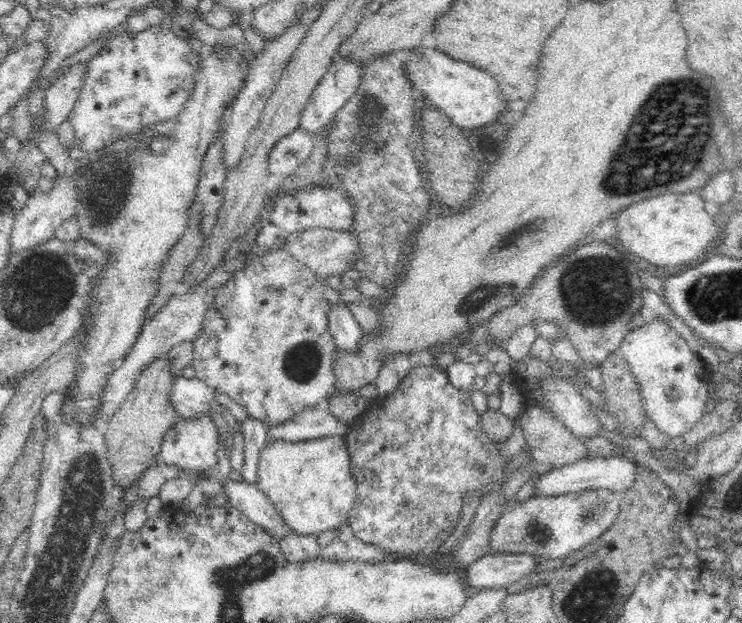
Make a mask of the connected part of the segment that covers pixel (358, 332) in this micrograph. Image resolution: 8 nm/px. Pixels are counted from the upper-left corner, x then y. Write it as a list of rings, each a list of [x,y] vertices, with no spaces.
[[[332,305],[328,310],[329,330],[337,350],[356,354],[363,340],[363,331],[355,316],[344,305]]]

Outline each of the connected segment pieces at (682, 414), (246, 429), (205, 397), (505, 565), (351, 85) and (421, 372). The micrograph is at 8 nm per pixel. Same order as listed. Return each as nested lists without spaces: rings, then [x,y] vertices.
[[[660,318],[642,328],[629,330],[619,348],[630,365],[644,402],[644,418],[651,419],[660,433],[676,438],[694,428],[707,411],[711,398],[708,383],[723,383],[723,368],[710,371],[696,358],[688,342]]]
[[[248,416],[241,424],[244,438],[244,464],[240,472],[244,481],[255,484],[258,480],[260,454],[266,447],[266,434],[269,434],[268,430],[271,426],[252,416]]]
[[[175,377],[172,382],[171,402],[175,411],[185,418],[223,411],[223,406],[216,401],[216,392],[196,377]]]
[[[489,553],[476,559],[466,570],[464,582],[470,593],[509,587],[522,580],[543,560],[526,553]]]
[[[350,55],[336,56],[302,110],[300,127],[315,136],[315,132],[332,122],[335,114],[358,90],[363,76],[361,68],[361,64],[350,59]]]
[[[436,363],[428,366],[417,366],[411,368],[410,372],[404,377],[404,380],[393,390],[391,394],[384,398],[375,400],[368,408],[358,414],[350,423],[349,432],[344,436],[347,442],[350,460],[352,460],[352,472],[357,484],[356,500],[346,522],[350,525],[356,538],[380,546],[398,558],[415,558],[419,552],[428,552],[431,543],[436,539],[438,534],[452,524],[460,522],[460,510],[462,510],[462,498],[465,493],[471,490],[480,489],[484,494],[499,489],[503,480],[510,474],[504,472],[506,461],[511,459],[510,456],[504,457],[498,453],[496,446],[500,443],[495,438],[490,438],[480,428],[480,415],[474,408],[471,400],[471,392],[456,388],[450,381],[445,370],[442,370]]]

